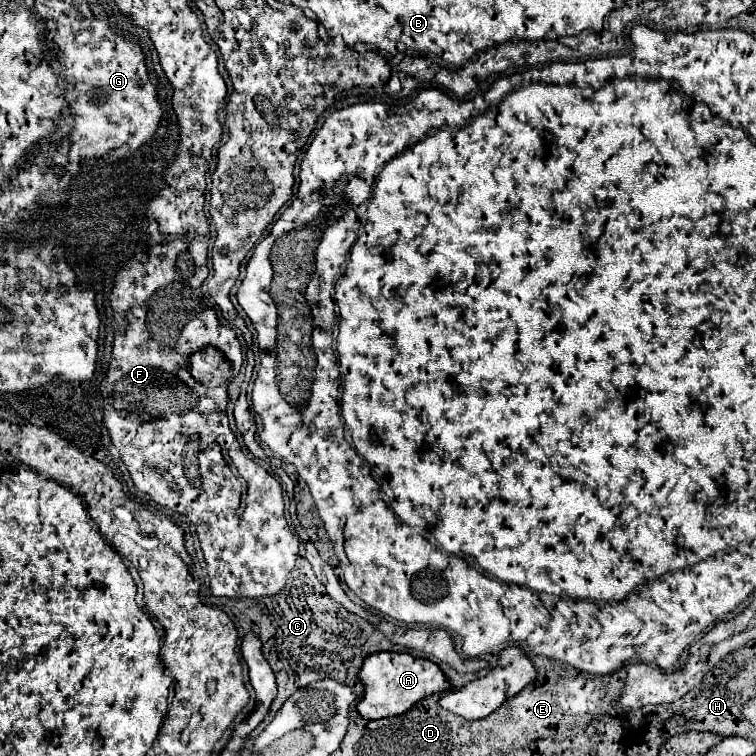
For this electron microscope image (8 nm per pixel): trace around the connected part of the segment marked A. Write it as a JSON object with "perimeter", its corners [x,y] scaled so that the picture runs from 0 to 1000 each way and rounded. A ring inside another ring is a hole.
{"perimeter":[[[528,862],[488,865],[472,894],[483,910],[480,926],[472,931],[472,942],[485,952],[525,947],[528,942],[538,942],[544,931],[560,926],[560,921],[570,921],[597,910],[589,892],[581,886],[575,876],[565,870],[549,870],[544,865],[528,865]]]}

